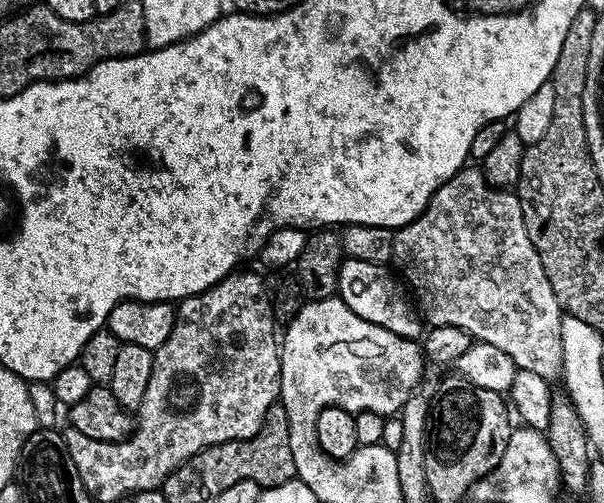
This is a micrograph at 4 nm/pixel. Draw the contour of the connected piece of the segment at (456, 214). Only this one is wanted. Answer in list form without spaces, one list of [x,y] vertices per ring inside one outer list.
[[[464,168],[459,170],[448,182],[441,184],[441,188],[437,188],[437,192],[429,200],[426,210],[418,214],[409,225],[398,227],[395,230],[393,260],[395,264],[398,264],[402,272],[400,275],[404,281],[407,280],[410,286],[415,289],[415,294],[419,297],[418,309],[421,311],[422,317],[432,327],[452,326],[453,328],[463,329],[464,332],[471,335],[474,341],[493,344],[493,348],[501,348],[501,352],[505,352],[505,356],[514,360],[516,367],[520,370],[537,372],[537,376],[548,380],[558,379],[562,375],[561,324],[565,312],[559,307],[557,296],[553,296],[553,284],[549,284],[549,276],[545,276],[545,268],[541,264],[541,256],[537,256],[537,248],[533,244],[533,240],[529,240],[529,232],[525,228],[525,216],[521,212],[518,193],[507,188],[496,188],[482,169]]]

